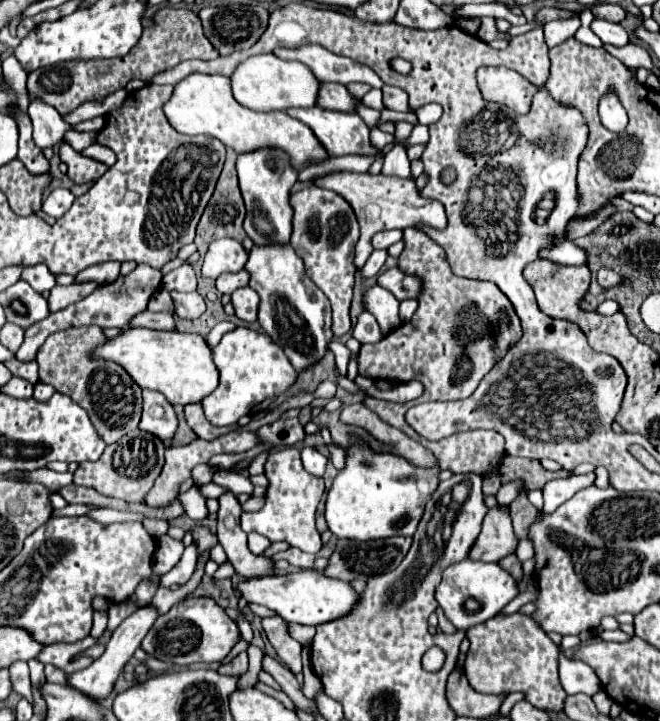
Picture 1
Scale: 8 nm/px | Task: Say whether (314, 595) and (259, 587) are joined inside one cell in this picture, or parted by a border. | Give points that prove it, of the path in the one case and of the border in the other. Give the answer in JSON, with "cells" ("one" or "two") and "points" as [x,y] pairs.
{"cells":"one","points":[[287,595]]}

